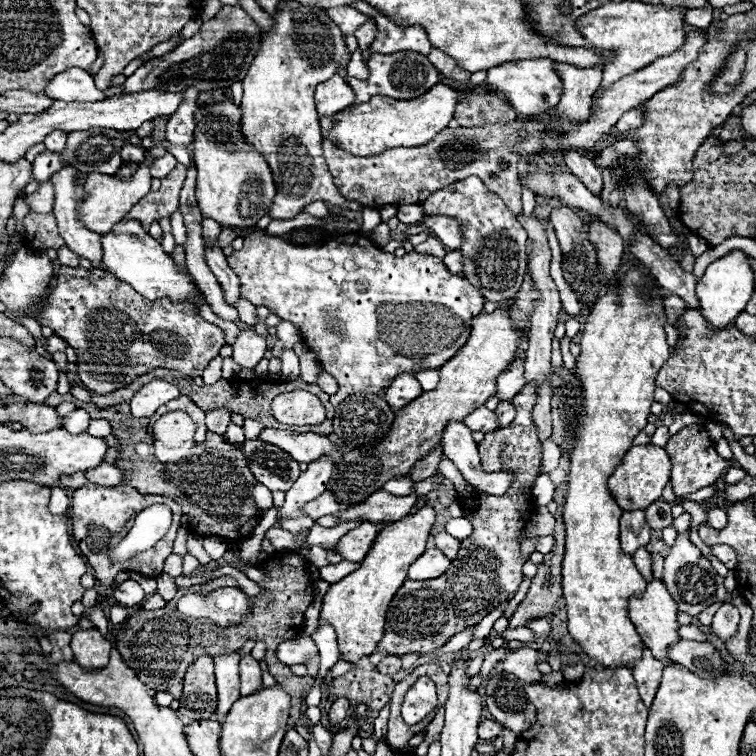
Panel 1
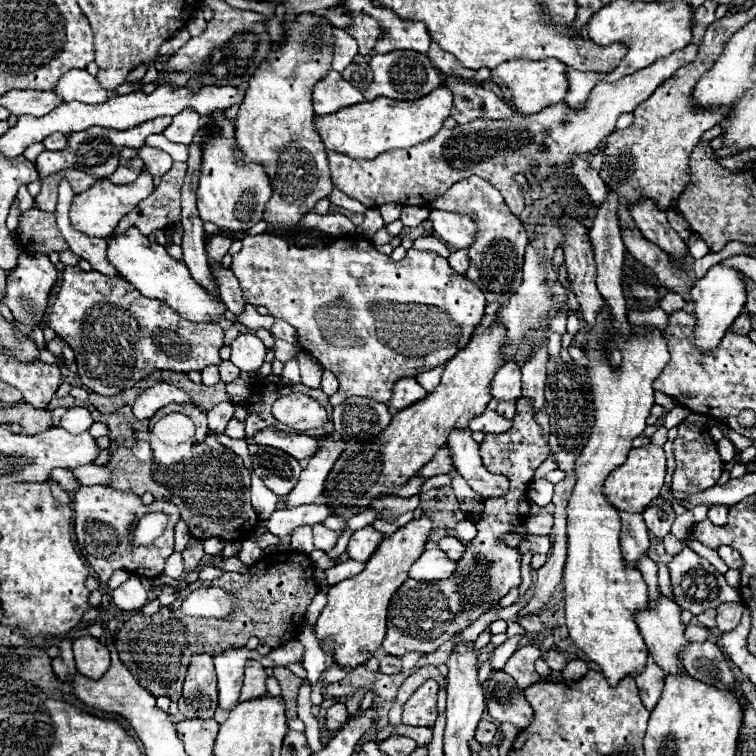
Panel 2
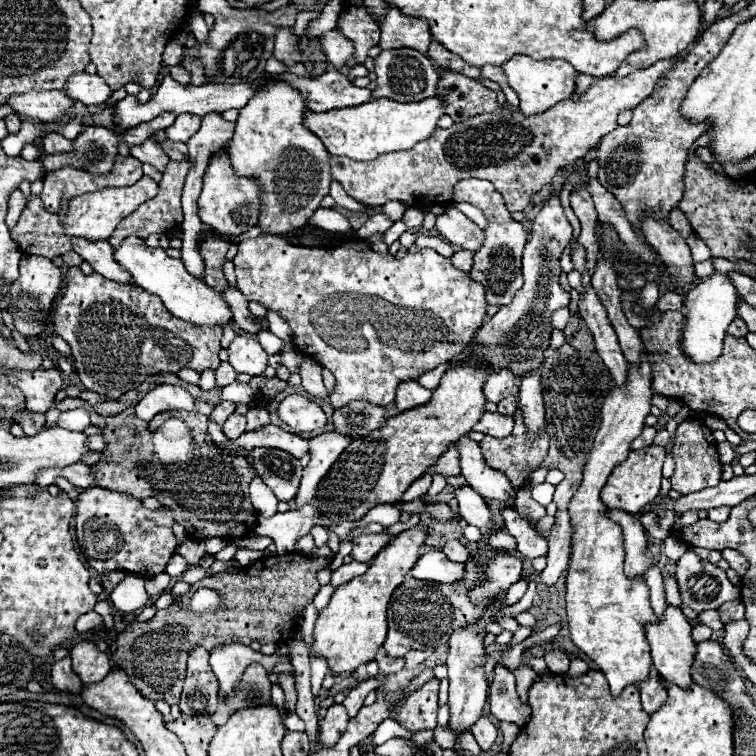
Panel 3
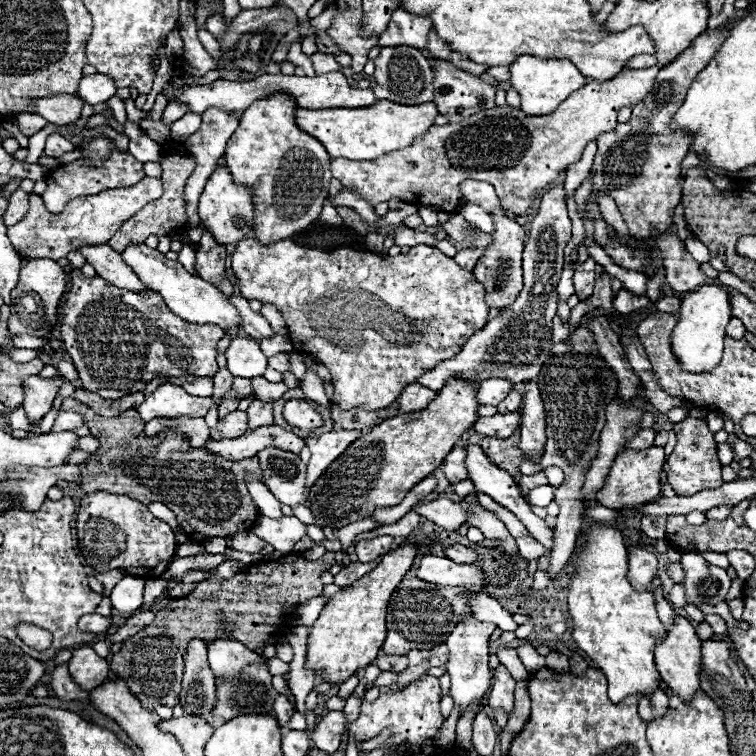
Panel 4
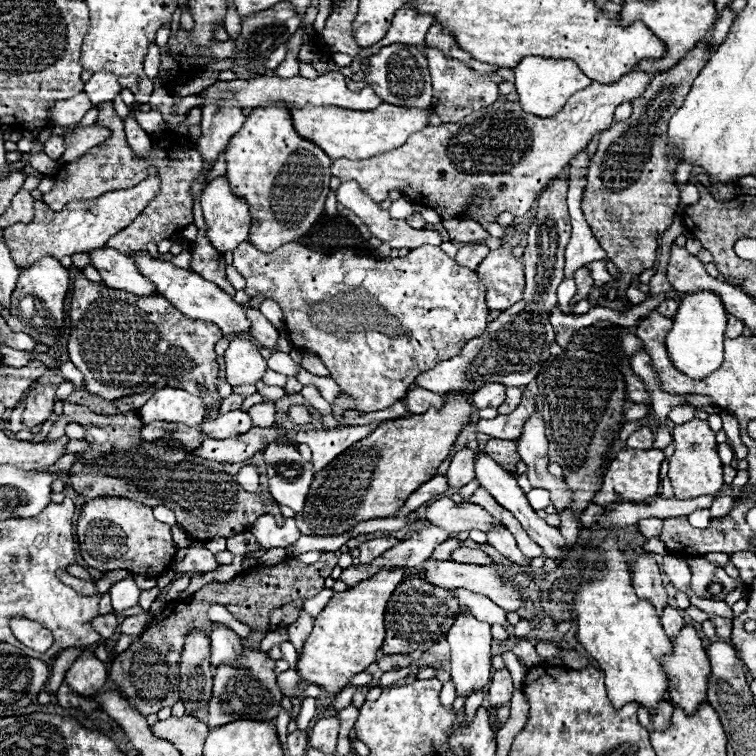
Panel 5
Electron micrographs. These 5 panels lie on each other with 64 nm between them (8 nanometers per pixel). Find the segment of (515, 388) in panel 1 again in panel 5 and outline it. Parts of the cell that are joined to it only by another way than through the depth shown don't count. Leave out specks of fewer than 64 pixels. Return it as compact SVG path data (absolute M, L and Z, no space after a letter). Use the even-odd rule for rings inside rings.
M486 384L482 390L478 390L478 392L472 396L474 406L476 406L478 410L482 410L482 408L486 408L486 406L498 408L498 406L504 402L504 398L506 398L504 392L506 392L506 388L504 388L502 384Z

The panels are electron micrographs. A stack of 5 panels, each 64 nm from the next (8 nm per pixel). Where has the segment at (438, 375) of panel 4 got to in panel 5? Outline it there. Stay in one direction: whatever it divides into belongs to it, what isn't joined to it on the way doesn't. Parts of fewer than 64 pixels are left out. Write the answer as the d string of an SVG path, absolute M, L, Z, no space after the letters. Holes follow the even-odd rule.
M556 178L538 198L536 216L528 230L528 246L522 256L526 272L526 298L510 306L510 310L504 310L498 320L490 322L480 338L472 338L458 356L436 364L430 372L420 374L414 386L436 392L440 396L450 392L474 394L486 382L526 386L540 374L540 368L550 358L550 346L554 344L554 328L548 322L548 310L556 306L556 288L564 276L564 248L570 238L566 192L568 182Z

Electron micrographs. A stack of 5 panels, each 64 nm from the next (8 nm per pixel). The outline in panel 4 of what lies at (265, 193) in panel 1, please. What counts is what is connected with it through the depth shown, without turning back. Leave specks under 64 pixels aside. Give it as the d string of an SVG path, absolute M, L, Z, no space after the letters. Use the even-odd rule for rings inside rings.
M218 166L210 180L206 182L206 188L200 196L198 204L198 214L204 224L204 228L212 234L212 238L222 244L230 246L240 242L244 236L250 234L252 224L254 224L254 204L252 204L252 194L248 192L246 186L236 186L232 182L232 176L226 166Z

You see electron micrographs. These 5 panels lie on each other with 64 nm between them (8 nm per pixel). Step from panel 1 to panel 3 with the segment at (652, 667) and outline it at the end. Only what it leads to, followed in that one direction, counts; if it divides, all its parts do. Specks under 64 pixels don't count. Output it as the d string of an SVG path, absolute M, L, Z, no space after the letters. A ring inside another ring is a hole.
M652 668L650 678L640 684L640 698L642 698L642 710L646 714L652 714L654 710L658 710L658 706L662 706L662 702L666 702L666 688L656 668Z

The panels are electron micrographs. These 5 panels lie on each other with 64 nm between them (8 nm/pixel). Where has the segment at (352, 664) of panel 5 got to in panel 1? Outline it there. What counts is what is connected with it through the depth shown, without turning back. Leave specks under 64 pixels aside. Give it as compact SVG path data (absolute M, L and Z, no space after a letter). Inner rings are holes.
M426 504L414 516L406 516L400 522L384 522L386 528L380 530L360 568L354 574L342 578L340 582L330 584L324 596L320 622L330 624L336 630L342 660L356 664L360 658L376 652L378 642L382 640L390 600L406 580L410 564L426 550L426 540L430 536L434 518L434 508Z

